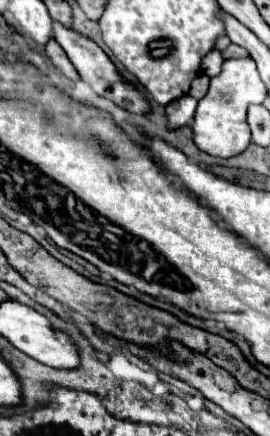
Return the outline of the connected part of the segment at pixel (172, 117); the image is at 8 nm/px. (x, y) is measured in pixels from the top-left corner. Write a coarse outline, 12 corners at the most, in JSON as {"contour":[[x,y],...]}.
{"contour":[[190,95],[166,105],[168,127],[192,123],[198,101]]}

